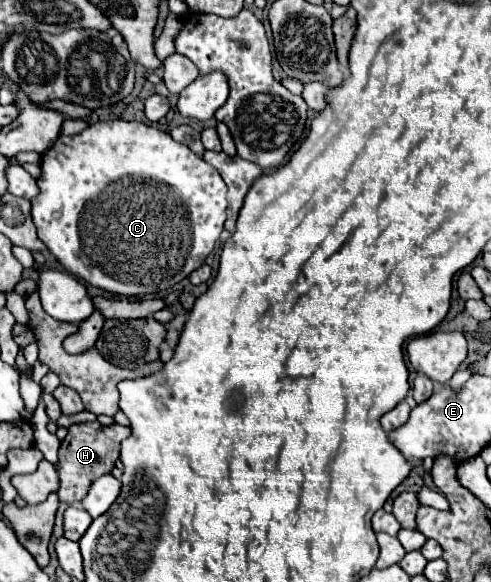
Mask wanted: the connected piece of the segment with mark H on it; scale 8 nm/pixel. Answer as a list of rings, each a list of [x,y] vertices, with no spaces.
[[[93,421],[93,423],[73,423],[67,431],[69,433],[59,447],[59,465],[61,465],[59,499],[65,503],[79,503],[87,495],[89,485],[97,477],[111,473],[111,469],[115,467],[115,461],[119,459],[119,445],[129,435],[131,429],[119,423],[105,427],[99,421]]]

